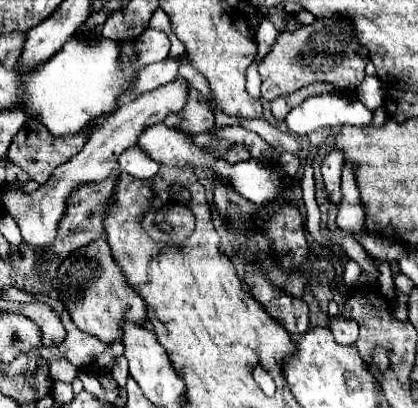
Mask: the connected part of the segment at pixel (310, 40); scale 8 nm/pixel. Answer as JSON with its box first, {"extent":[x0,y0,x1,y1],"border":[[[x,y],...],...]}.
{"extent":[258,25,366,101],"border":[[[308,25],[296,33],[280,33],[276,45],[258,67],[262,77],[262,99],[272,101],[278,95],[294,93],[302,85],[314,81],[328,81],[336,87],[356,89],[358,83],[366,77],[366,61],[356,53],[358,47],[360,45],[356,43],[352,29],[324,29]]]}

